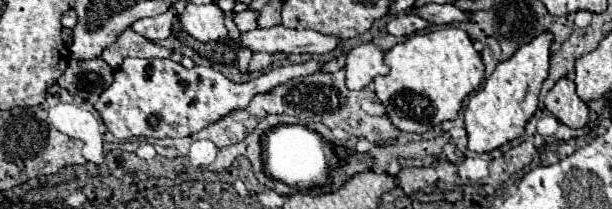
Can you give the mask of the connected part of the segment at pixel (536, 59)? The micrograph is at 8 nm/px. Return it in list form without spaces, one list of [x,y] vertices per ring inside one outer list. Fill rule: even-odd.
[[[540,34],[530,44],[522,46],[512,58],[500,62],[496,70],[486,78],[484,86],[470,98],[464,110],[468,150],[478,152],[478,154],[492,152],[524,134],[526,122],[538,110],[540,86],[548,76],[550,44],[552,44],[552,36]]]

